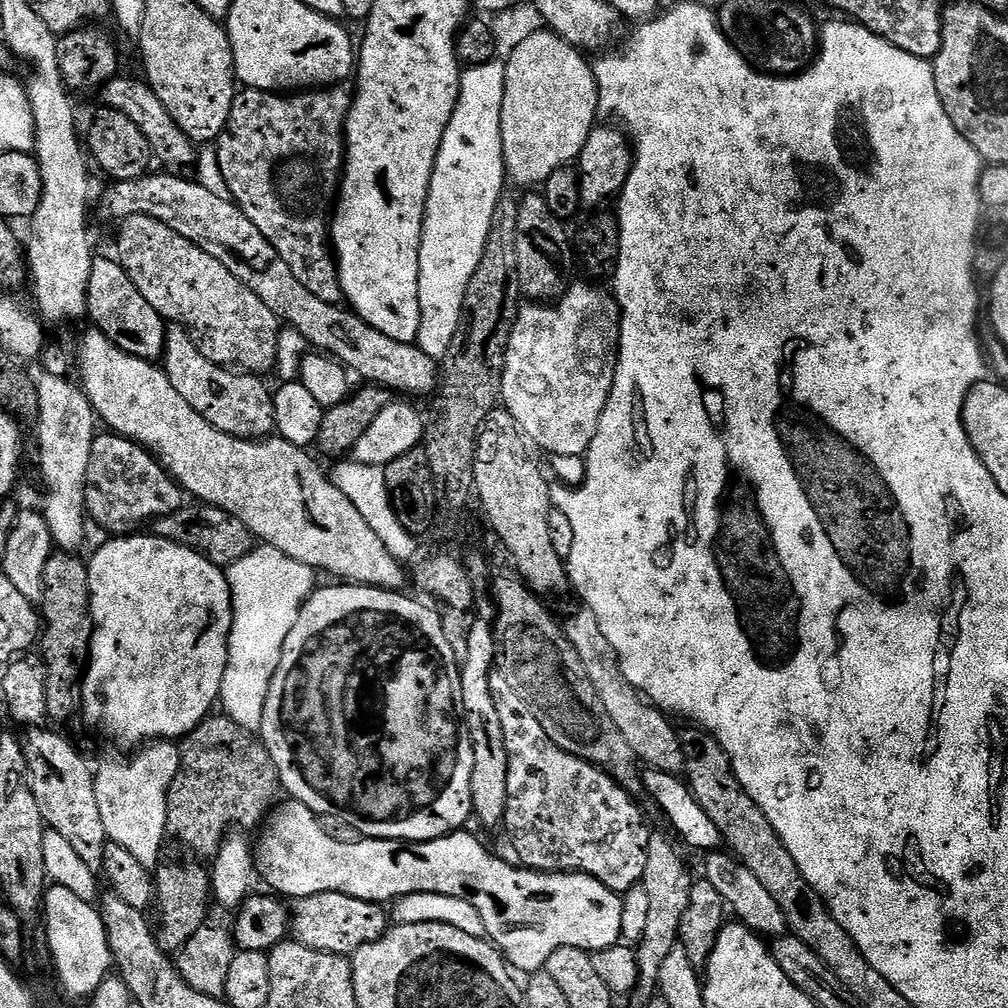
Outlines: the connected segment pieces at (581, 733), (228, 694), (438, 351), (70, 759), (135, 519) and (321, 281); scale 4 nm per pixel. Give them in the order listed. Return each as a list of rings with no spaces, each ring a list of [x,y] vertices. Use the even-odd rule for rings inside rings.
[[[500,576],[497,580],[495,577],[490,584],[496,610],[495,671],[506,678],[510,690],[526,702],[530,714],[538,718],[538,726],[546,730],[554,746],[566,750],[566,754],[589,760],[595,768],[613,776],[637,802],[643,801],[646,793],[641,765],[622,730],[618,730],[618,726],[610,722],[610,714],[602,710],[602,702],[598,702],[598,694],[594,694],[594,685],[582,666],[582,658],[578,658],[578,650],[570,646],[563,627],[552,621],[541,599],[519,579],[509,576]]]
[[[272,544],[253,547],[226,569],[232,591],[232,629],[228,639],[228,665],[222,678],[219,703],[229,720],[253,734],[259,733],[266,694],[278,670],[282,650],[300,608],[317,587],[317,573],[310,566],[282,554]]]
[[[499,59],[463,69],[460,97],[444,131],[428,187],[418,270],[422,322],[416,344],[438,362],[443,361],[450,342],[454,342],[466,286],[470,286],[478,262],[482,262],[482,250],[494,218],[503,93],[504,64]]]
[[[32,726],[22,736],[28,778],[38,810],[42,810],[45,825],[66,838],[82,862],[95,874],[99,873],[103,869],[104,851],[110,841],[98,810],[93,765],[84,761],[83,754],[66,737],[46,729],[44,726]]]
[[[97,435],[94,446],[90,446],[90,466],[86,466],[84,483],[84,510],[91,523],[93,520],[116,534],[131,529],[128,528],[131,524],[140,524],[143,520],[155,522],[161,516],[174,514],[185,504],[186,496],[180,485],[147,448],[125,436]]]
[[[344,82],[324,86],[319,90],[300,90],[295,94],[277,94],[276,92],[264,92],[260,88],[244,88],[237,91],[234,102],[230,106],[230,116],[226,126],[222,130],[219,140],[214,144],[218,166],[221,167],[222,176],[228,187],[228,195],[242,210],[242,214],[246,214],[246,218],[250,218],[250,222],[254,222],[254,226],[258,226],[258,230],[262,230],[266,242],[270,242],[270,246],[274,246],[274,250],[278,250],[278,255],[285,260],[286,266],[290,266],[290,274],[294,274],[294,278],[298,278],[298,282],[302,282],[302,286],[306,286],[306,290],[310,290],[310,294],[322,298],[322,302],[339,305],[343,305],[345,299],[342,282],[336,272],[334,253],[330,247],[330,209],[340,191],[340,178],[344,170],[344,124],[348,121],[353,95],[353,89]]]

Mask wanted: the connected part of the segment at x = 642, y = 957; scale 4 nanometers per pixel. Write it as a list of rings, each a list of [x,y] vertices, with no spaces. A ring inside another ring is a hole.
[[[649,835],[646,846],[646,870],[642,887],[646,890],[646,899],[650,902],[650,910],[646,921],[646,932],[642,934],[638,947],[635,949],[640,981],[639,995],[651,997],[660,983],[660,970],[666,954],[678,946],[679,927],[682,916],[692,893],[694,876],[688,873],[688,864],[680,857],[680,852],[664,836]]]

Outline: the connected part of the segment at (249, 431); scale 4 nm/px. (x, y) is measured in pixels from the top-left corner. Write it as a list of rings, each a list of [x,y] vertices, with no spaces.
[[[172,326],[164,333],[164,373],[170,378],[170,386],[186,398],[190,405],[210,426],[243,440],[263,440],[276,432],[273,393],[263,384],[259,375],[233,370],[231,367],[210,362],[194,346],[185,328]]]

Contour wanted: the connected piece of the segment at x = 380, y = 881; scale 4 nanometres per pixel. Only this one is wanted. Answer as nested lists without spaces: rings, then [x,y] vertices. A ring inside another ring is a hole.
[[[289,799],[287,803],[277,803],[268,813],[259,829],[260,841],[254,844],[255,875],[259,879],[261,876],[273,888],[269,889],[281,897],[337,892],[373,902],[395,902],[410,894],[446,894],[446,898],[462,898],[462,902],[470,902],[470,906],[482,914],[484,936],[496,945],[517,973],[523,974],[541,971],[550,954],[559,948],[580,948],[591,954],[621,943],[623,895],[611,892],[605,884],[598,882],[598,878],[587,876],[585,872],[534,872],[515,863],[507,864],[491,856],[487,846],[468,830],[449,832],[436,840],[415,842],[367,838],[357,838],[352,844],[334,842],[334,838],[322,830],[320,817],[315,812],[297,800]]]

